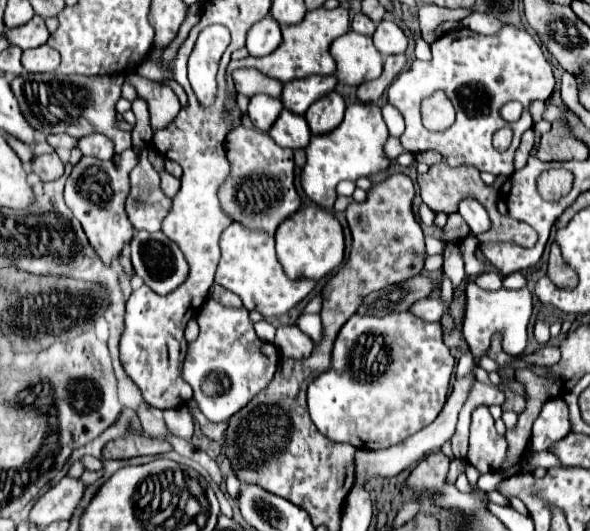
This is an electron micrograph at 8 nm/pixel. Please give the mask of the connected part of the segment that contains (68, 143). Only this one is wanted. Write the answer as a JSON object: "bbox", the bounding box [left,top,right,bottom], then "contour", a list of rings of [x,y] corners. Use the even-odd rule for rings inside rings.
{"bbox":[47,135,75,149],"contour":[[[49,135],[47,137],[47,143],[53,147],[53,149],[71,149],[75,147],[75,139],[69,137],[69,135]]]}

